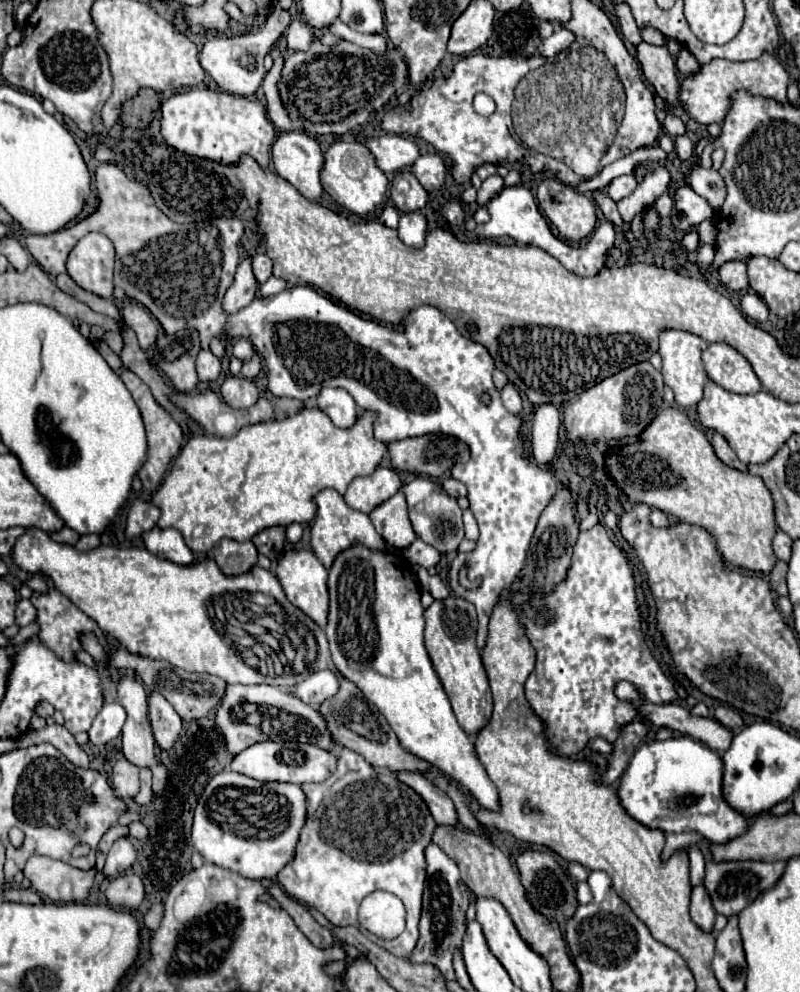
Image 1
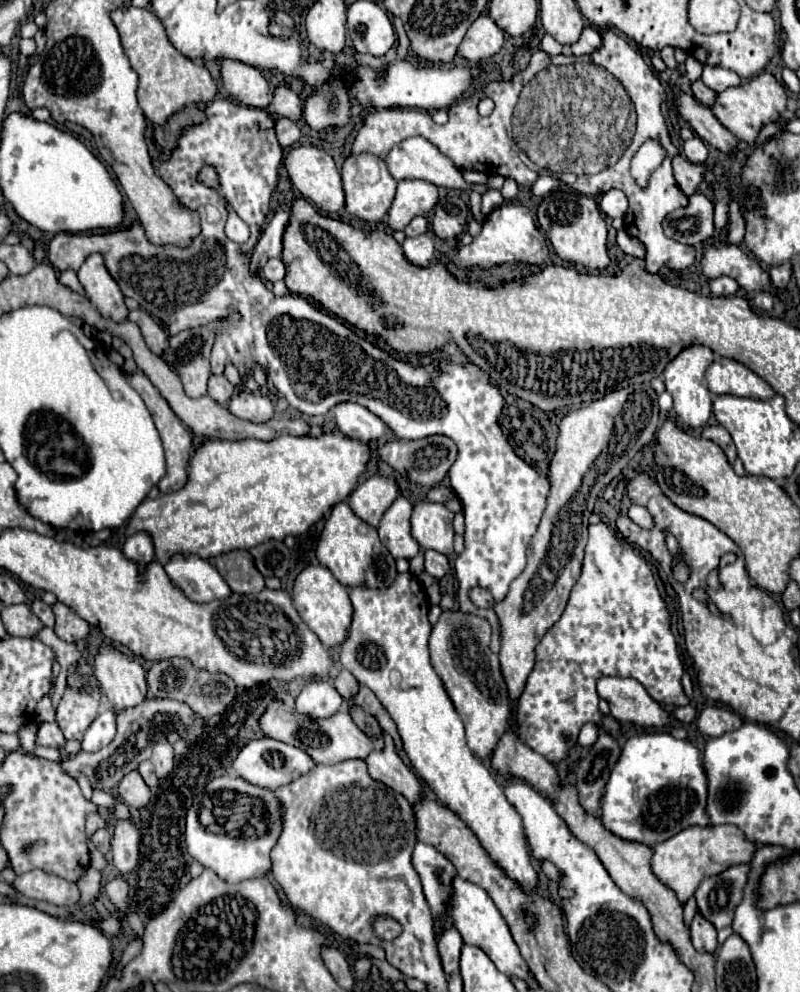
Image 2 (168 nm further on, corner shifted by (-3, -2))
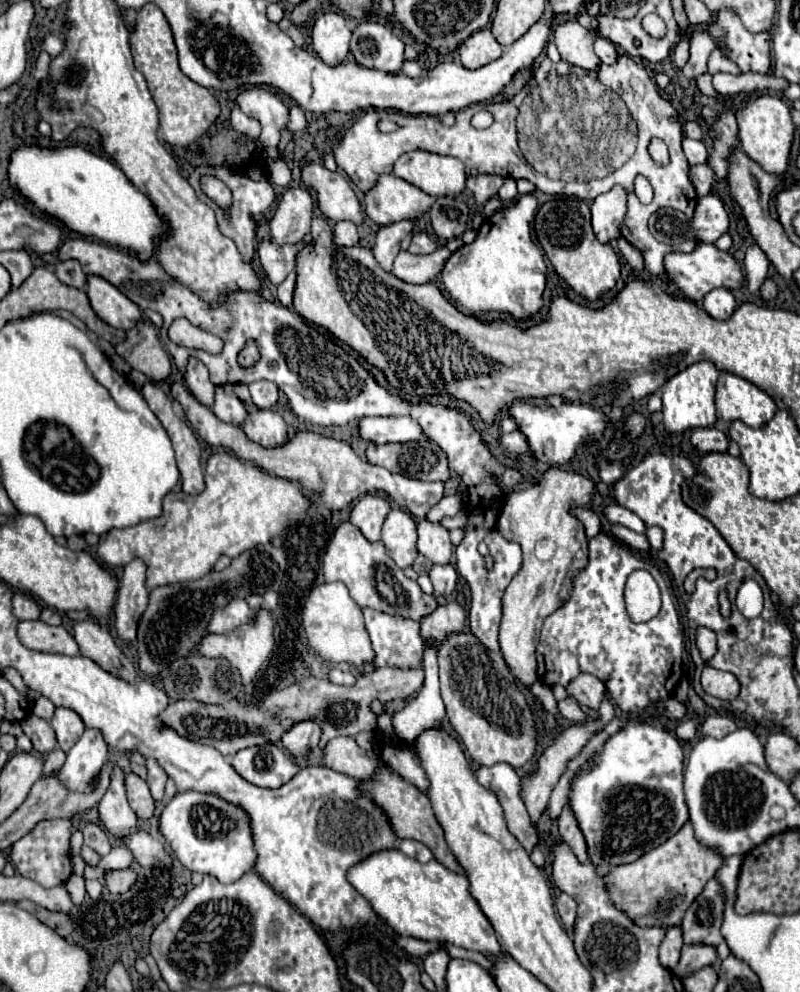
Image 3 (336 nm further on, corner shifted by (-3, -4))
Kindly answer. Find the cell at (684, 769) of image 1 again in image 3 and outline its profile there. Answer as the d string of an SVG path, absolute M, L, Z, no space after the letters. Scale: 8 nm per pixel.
M629 721L589 763L591 767L581 767L571 779L567 805L587 841L589 859L599 871L637 861L689 819L683 797L683 749L663 727Z

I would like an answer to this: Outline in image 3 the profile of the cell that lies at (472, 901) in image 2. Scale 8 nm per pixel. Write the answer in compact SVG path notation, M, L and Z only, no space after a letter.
M397 847L381 849L349 867L347 879L371 903L377 917L393 927L393 931L401 937L451 943L489 957L501 953L501 945L489 925L489 919L481 913L481 907L469 893L467 877L449 871L437 859L419 863L417 859L401 853Z

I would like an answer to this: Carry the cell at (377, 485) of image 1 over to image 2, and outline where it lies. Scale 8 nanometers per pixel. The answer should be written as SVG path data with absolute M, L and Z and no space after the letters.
M375 475L365 479L349 497L349 507L357 517L365 523L377 527L381 515L389 509L389 505L397 499L397 485L383 475Z

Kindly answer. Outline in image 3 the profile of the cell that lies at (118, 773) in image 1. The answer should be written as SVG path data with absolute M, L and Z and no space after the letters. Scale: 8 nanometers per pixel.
M129 773L127 779L125 779L125 787L127 787L129 805L135 811L135 815L139 819L143 819L143 821L151 819L153 813L155 813L155 801L153 801L153 797L149 793L147 783L139 775Z

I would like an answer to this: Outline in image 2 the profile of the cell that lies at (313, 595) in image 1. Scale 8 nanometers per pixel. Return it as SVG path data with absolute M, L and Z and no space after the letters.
M307 565L293 583L293 603L301 615L301 619L307 623L307 627L317 633L321 643L325 647L341 645L345 641L349 619L353 615L353 607L349 603L349 591L345 585L341 585L327 567L323 565Z

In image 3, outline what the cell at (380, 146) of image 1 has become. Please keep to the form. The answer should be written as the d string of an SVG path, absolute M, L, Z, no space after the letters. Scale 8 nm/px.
M413 151L397 159L393 173L431 197L455 197L465 191L465 171L455 157Z

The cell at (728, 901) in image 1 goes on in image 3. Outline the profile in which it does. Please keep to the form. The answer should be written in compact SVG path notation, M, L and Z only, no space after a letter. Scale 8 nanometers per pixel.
M715 879L707 883L701 897L693 901L693 905L687 909L681 931L683 931L683 943L685 945L711 945L717 947L721 937L721 921L723 921L723 899L721 899L721 887Z

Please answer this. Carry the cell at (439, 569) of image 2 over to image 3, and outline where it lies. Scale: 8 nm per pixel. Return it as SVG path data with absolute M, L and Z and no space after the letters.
M435 565L435 567L431 569L429 577L431 577L431 583L433 583L433 587L435 587L435 591L433 591L435 597L447 597L447 595L451 595L451 593L455 591L455 587L457 587L457 573L455 573L455 569L453 569L451 565L447 565L447 567Z

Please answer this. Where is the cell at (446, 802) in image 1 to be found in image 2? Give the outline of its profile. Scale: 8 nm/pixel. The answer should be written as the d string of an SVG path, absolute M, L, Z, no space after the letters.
M385 733L383 737L385 747L381 751L373 751L365 761L369 765L369 775L375 781L385 783L387 787L393 787L393 791L405 795L409 803L423 801L423 783L421 779L399 759L393 747L393 739Z

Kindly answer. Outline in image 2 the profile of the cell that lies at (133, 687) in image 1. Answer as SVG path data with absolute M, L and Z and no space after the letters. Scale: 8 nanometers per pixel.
M101 647L93 659L95 677L115 713L133 709L147 699L145 669L113 647Z

